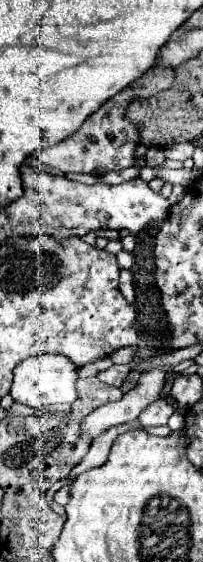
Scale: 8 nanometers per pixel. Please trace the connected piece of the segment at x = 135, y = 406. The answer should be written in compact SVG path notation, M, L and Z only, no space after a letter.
M150 368L142 372L138 386L122 396L118 402L108 402L100 408L96 408L88 418L82 422L82 430L90 440L96 440L96 436L104 434L108 428L126 424L138 418L138 414L154 400L160 398L160 392L164 388L164 378L170 372L170 368Z

